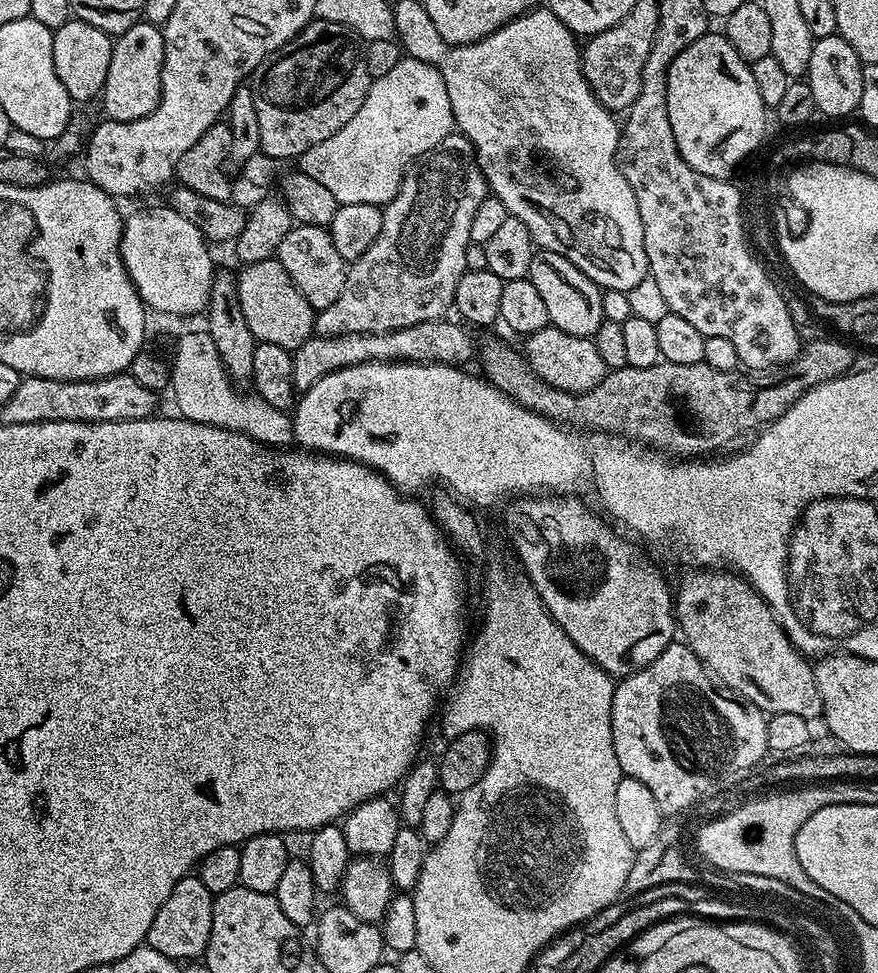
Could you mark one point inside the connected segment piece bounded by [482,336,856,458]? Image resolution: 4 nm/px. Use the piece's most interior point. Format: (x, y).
(684, 410)

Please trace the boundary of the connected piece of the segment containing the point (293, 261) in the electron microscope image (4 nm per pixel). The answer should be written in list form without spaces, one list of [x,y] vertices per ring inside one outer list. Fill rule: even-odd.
[[[313,224],[294,226],[282,238],[275,258],[280,260],[294,286],[303,289],[305,298],[315,310],[331,306],[338,294],[342,294],[348,269],[342,254],[338,254],[327,228],[319,228]]]

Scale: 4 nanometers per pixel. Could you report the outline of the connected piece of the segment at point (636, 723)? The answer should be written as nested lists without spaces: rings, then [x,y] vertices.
[[[683,642],[665,644],[654,662],[623,677],[614,690],[612,737],[618,766],[623,775],[638,778],[638,782],[650,789],[665,817],[684,812],[691,804],[699,805],[748,777],[748,773],[761,763],[759,760],[769,755],[767,729],[766,713],[754,706],[754,702],[737,696],[732,689],[717,682]]]

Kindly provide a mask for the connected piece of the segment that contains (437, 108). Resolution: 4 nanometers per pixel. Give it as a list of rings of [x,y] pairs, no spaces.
[[[401,58],[389,73],[373,79],[358,114],[342,130],[298,157],[298,168],[314,182],[322,182],[334,194],[337,205],[370,202],[383,206],[396,197],[412,161],[453,132],[450,94],[446,94],[442,74],[426,62]]]

